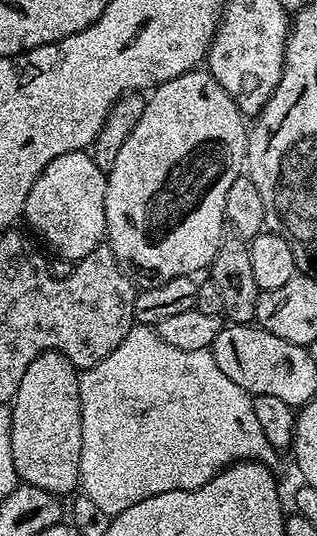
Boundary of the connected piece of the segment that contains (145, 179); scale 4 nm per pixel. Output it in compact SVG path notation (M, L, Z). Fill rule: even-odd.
M198 67L189 73L179 75L175 79L163 82L156 86L148 94L143 115L139 118L139 123L135 123L135 131L127 135L127 143L119 150L119 155L115 159L115 167L107 174L106 179L106 225L107 244L113 249L115 259L124 267L138 282L160 283L167 279L179 279L180 277L193 277L200 269L208 270L213 264L215 255L223 244L221 232L226 232L227 222L225 220L225 208L227 207L227 191L231 183L235 183L237 177L242 176L247 165L247 150L249 148L249 138L247 136L247 121L243 116L241 108L233 102L233 97L227 95L223 87L204 68Z

